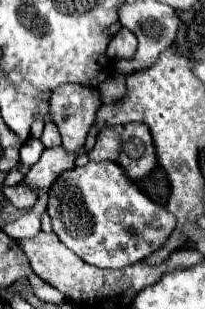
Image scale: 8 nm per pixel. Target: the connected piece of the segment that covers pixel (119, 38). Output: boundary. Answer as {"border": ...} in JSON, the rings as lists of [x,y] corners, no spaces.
{"border":[[[119,29],[117,35],[111,39],[109,43],[109,49],[107,49],[107,55],[113,59],[113,61],[119,61],[119,59],[127,59],[127,57],[133,57],[137,49],[137,37],[129,31],[129,29]]]}

